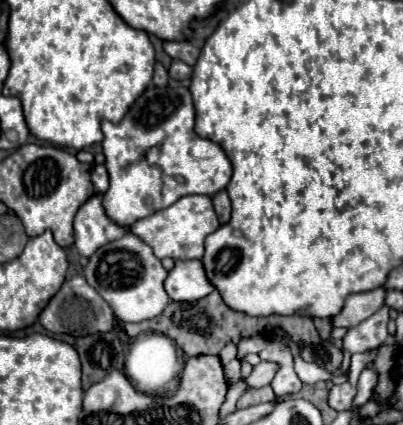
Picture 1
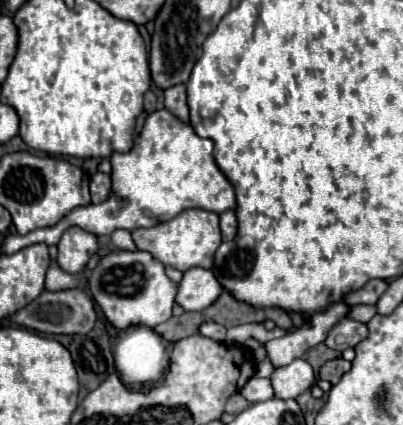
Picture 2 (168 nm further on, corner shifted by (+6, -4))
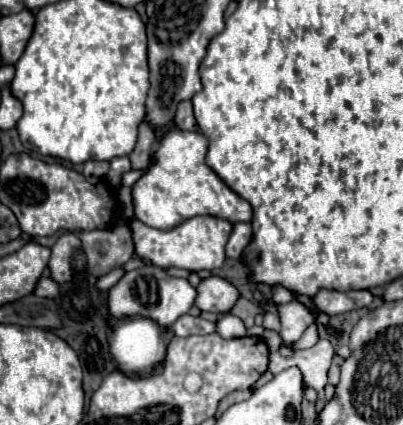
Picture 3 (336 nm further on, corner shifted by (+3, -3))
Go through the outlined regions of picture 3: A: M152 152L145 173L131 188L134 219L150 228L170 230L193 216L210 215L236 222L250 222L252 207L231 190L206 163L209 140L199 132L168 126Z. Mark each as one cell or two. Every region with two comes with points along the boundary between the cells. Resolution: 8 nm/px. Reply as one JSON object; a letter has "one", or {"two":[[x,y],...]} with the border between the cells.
{"A":"one"}

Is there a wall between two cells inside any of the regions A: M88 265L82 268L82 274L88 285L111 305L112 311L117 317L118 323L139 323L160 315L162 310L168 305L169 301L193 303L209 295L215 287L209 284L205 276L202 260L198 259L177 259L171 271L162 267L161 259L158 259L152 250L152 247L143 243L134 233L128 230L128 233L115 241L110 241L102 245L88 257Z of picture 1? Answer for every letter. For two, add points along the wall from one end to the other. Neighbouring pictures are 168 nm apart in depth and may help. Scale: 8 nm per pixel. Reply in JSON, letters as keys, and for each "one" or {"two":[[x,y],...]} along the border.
{"A":{"two":[[167,272],[162,284],[165,293],[170,299]]}}

